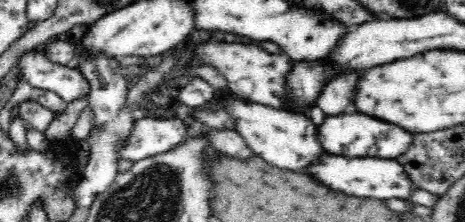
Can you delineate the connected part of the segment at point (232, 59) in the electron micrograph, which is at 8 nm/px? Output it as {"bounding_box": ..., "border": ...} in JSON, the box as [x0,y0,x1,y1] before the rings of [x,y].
{"bounding_box":[195,42,293,110],"border":[[[226,42],[204,43],[195,49],[197,55],[207,55],[211,66],[223,73],[227,90],[235,97],[257,105],[267,105],[272,109],[284,110],[289,102],[287,77],[293,69],[293,62],[287,54],[270,54],[256,43],[231,44]]]}

